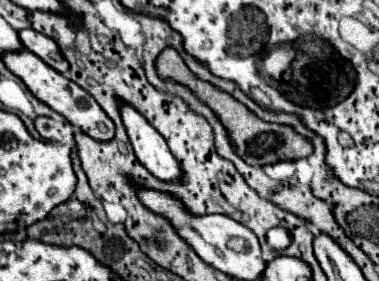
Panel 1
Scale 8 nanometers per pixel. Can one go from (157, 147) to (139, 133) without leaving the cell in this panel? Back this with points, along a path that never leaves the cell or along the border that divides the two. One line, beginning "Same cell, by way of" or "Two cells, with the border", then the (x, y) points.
Same cell, by way of (148, 139)

